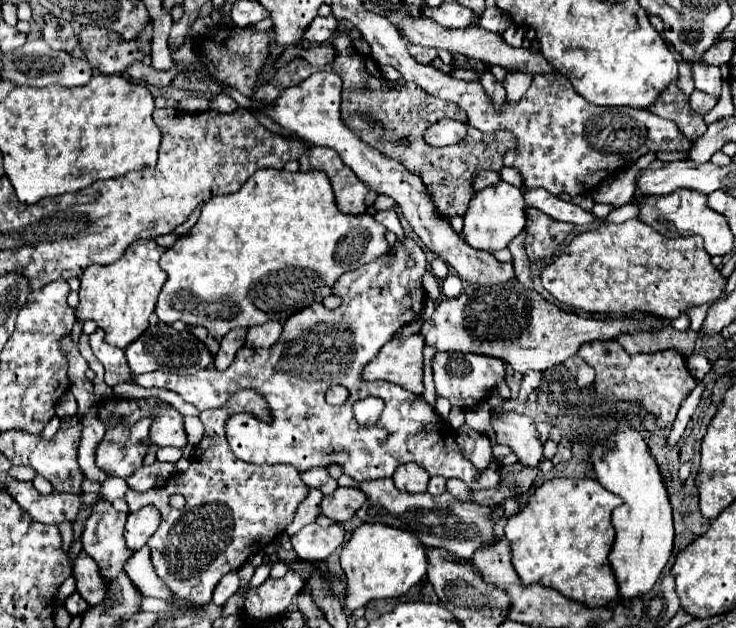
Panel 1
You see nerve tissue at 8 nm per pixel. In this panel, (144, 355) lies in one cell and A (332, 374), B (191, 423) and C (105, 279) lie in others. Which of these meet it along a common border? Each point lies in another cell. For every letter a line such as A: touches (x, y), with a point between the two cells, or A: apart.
A: touches (173, 372)
B: apart
C: touches (135, 338)

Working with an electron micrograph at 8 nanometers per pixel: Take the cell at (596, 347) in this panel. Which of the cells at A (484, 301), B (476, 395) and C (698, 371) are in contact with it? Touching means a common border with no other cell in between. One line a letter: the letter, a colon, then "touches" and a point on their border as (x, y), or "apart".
A: touches (594, 340)
B: apart
C: touches (688, 370)

